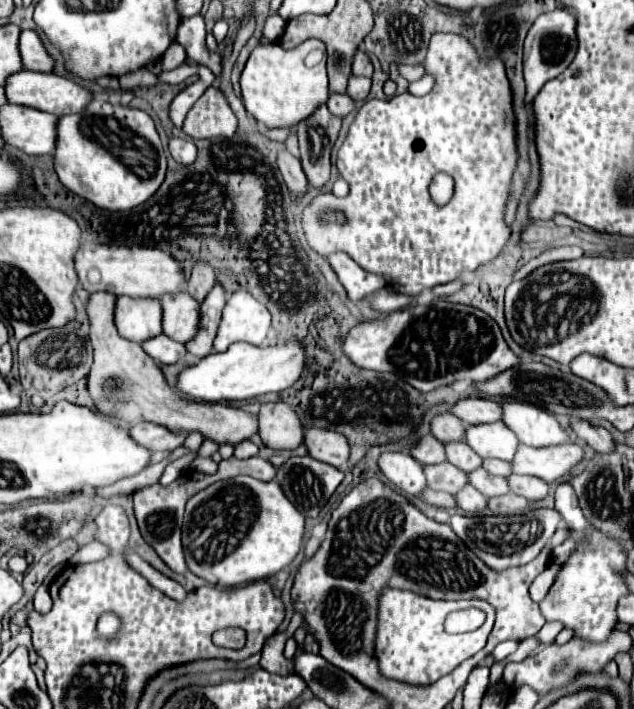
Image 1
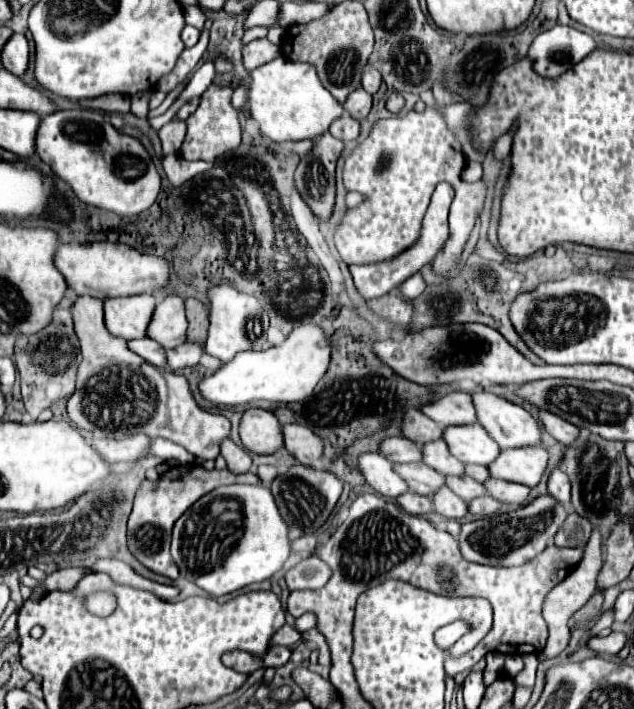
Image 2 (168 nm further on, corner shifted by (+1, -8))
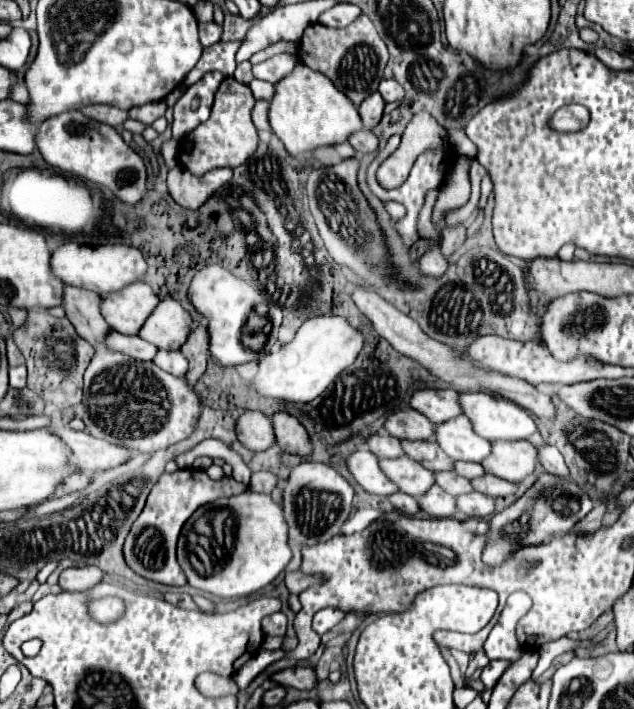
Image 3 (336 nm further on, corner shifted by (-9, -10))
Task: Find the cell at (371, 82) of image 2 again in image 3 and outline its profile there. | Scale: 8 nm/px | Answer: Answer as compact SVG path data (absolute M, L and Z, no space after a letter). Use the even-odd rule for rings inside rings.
M382 80L378 90L380 90L380 94L382 94L382 98L384 98L386 102L400 102L400 100L404 100L404 96L406 96L404 88L402 88L398 82L394 82L394 80Z

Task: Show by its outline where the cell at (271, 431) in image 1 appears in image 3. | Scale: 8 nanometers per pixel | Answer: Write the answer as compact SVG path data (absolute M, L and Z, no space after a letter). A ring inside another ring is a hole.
M244 412L236 420L234 432L236 432L238 440L242 442L242 446L246 446L248 450L254 450L254 452L268 450L276 442L270 416L266 416L262 412Z

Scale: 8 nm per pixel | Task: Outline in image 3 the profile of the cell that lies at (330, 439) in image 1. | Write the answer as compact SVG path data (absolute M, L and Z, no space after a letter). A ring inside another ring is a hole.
M276 412L272 416L274 424L274 436L278 446L288 454L310 454L312 444L308 440L308 434L304 426L286 412Z

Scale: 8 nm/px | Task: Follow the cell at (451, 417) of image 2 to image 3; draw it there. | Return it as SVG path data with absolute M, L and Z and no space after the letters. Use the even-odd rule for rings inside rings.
M434 388L418 390L410 398L410 406L422 412L432 424L440 424L462 414L456 390L434 390Z

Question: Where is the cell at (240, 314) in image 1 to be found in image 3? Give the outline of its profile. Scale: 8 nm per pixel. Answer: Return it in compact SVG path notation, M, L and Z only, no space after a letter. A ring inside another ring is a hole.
M218 264L204 266L192 278L192 284L188 288L188 300L206 324L208 338L210 338L210 348L208 350L210 350L212 358L216 358L222 366L238 366L238 364L250 362L254 358L260 358L262 354L266 354L272 348L272 344L274 344L272 334L268 334L266 340L262 340L260 344L254 346L254 344L248 342L248 336L252 336L254 330L246 328L250 310L256 308L256 304L268 304L268 302L264 302L264 296L260 292L256 292L250 284L236 278L226 268L222 268Z

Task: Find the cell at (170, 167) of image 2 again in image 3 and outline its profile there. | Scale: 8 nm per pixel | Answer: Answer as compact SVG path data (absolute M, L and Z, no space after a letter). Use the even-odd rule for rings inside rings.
M174 166L168 172L168 194L182 206L188 210L200 208L202 204L206 204L206 200L218 192L218 188L222 188L222 184L228 184L232 178L232 170L230 168L214 168L208 174L204 174L202 178L192 176L188 170L184 170L182 166Z

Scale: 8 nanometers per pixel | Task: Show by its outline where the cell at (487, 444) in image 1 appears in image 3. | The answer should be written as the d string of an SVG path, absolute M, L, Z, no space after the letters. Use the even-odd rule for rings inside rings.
M456 416L454 420L446 420L446 424L434 426L434 438L452 460L480 462L490 454L490 442L472 430L466 416Z

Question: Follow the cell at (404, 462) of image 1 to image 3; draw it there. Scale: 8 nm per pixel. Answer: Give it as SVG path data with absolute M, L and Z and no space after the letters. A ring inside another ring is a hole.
M358 448L356 452L352 452L346 458L346 468L350 470L350 474L354 476L354 480L370 494L378 494L378 496L390 496L394 494L398 488L396 484L392 484L380 470L376 456L366 450L366 448Z

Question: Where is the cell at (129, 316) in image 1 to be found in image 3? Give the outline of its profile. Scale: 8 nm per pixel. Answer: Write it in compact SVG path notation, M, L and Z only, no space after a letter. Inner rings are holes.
M138 280L122 288L122 292L102 296L102 316L106 316L112 330L120 334L136 334L158 302L160 298L154 290Z

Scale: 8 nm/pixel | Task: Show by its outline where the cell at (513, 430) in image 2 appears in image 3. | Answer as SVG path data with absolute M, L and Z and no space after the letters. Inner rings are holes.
M464 392L458 396L458 400L462 400L462 414L472 422L474 432L478 432L478 436L486 440L524 440L536 432L536 422L532 414L512 400L486 392Z

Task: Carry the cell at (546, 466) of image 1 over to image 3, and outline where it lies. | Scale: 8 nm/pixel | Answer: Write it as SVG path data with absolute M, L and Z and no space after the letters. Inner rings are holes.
M492 440L492 452L482 460L488 474L504 478L508 482L520 482L534 472L538 462L536 446L528 440Z

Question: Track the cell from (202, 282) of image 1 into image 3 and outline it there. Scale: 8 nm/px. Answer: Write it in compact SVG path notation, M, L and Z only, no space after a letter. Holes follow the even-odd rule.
M200 324L184 342L184 346L180 348L182 354L188 358L188 372L186 372L186 382L190 386L196 386L196 382L202 378L202 374L206 372L206 360L208 360L208 332L206 328Z

